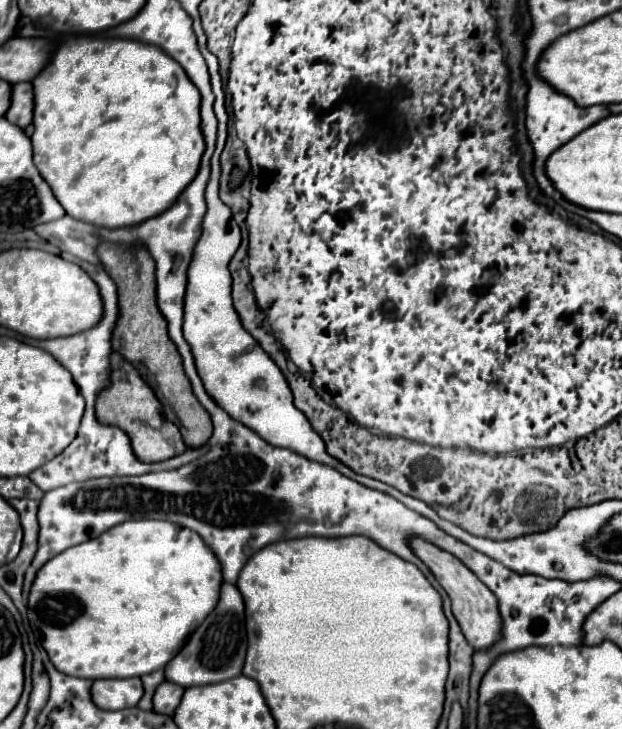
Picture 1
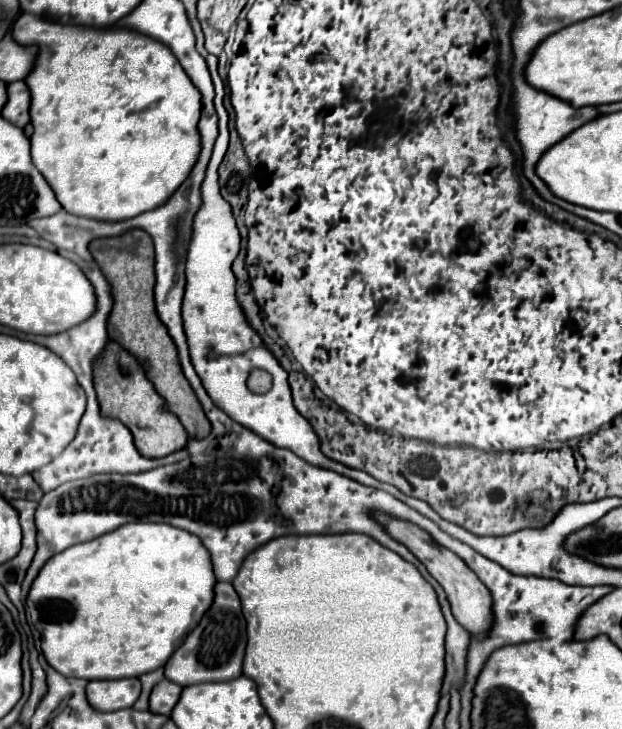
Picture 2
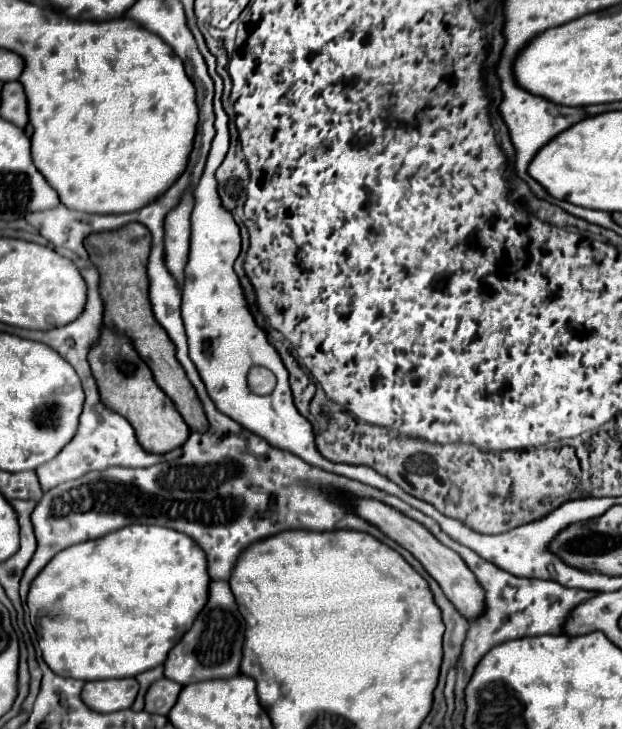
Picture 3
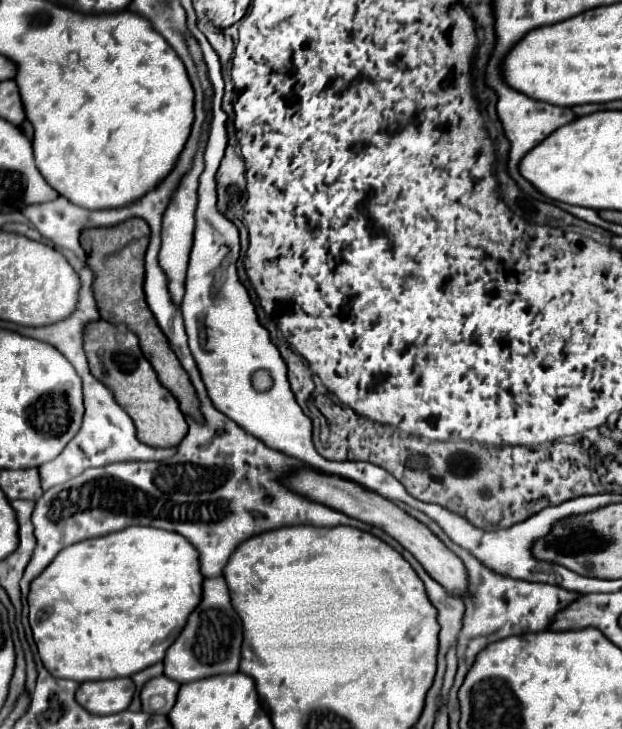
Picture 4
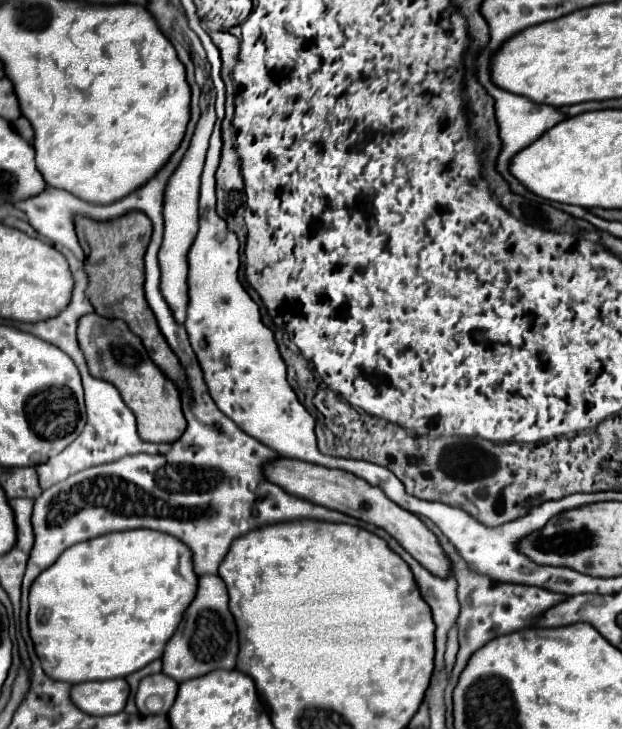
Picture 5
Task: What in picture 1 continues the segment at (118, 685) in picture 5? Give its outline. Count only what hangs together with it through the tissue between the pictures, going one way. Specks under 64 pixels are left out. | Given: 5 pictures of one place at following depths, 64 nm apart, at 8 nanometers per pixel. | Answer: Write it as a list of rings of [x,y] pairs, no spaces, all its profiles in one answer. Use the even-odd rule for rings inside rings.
[[[140,678],[94,680],[92,700],[102,710],[124,710],[136,706],[144,694]]]

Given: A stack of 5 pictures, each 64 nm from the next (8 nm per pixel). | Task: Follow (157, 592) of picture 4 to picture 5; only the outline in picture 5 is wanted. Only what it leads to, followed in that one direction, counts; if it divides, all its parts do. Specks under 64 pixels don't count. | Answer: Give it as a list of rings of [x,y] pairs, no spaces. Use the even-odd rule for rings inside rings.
[[[158,530],[112,532],[64,550],[30,588],[30,636],[44,672],[62,682],[124,678],[158,660],[198,590],[192,554],[182,540]]]

